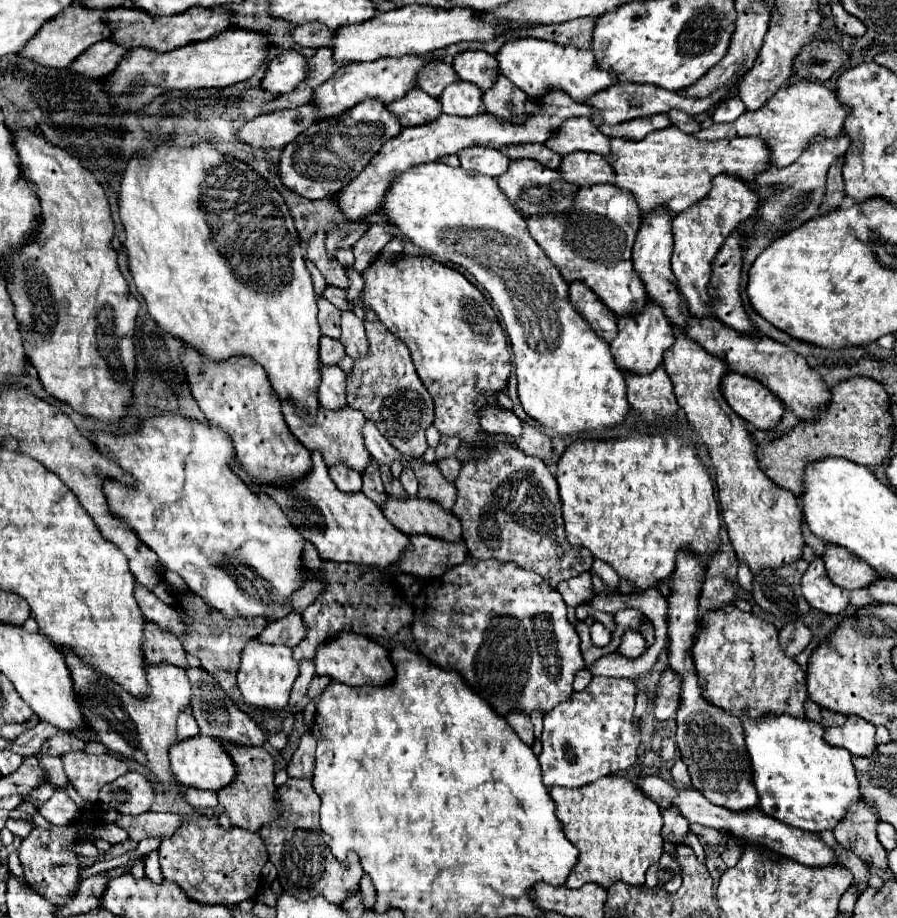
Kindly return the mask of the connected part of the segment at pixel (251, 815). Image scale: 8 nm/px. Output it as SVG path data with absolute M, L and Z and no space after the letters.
M223 745L223 747L235 765L235 779L227 787L217 791L219 805L223 807L223 811L229 813L231 825L249 831L259 831L259 827L271 823L273 817L277 815L275 811L277 787L273 783L275 761L263 747L245 747L245 745Z

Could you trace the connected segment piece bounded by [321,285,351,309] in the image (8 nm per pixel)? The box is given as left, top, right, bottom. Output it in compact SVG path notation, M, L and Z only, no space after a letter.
M327 285L327 287L323 289L321 297L325 297L325 299L333 303L337 309L351 309L351 305L349 305L347 299L345 299L345 291L343 291L343 289L335 289L335 287Z

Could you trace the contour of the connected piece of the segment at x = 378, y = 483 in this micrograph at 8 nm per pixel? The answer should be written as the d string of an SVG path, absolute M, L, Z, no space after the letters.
M371 459L371 465L367 465L367 473L361 473L363 477L363 493L375 501L379 507L383 505L383 495L385 495L385 489L383 489L383 481L381 481L381 473L379 473L379 463L375 459Z

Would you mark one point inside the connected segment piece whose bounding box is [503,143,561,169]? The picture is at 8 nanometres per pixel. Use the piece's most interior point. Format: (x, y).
(534, 151)

